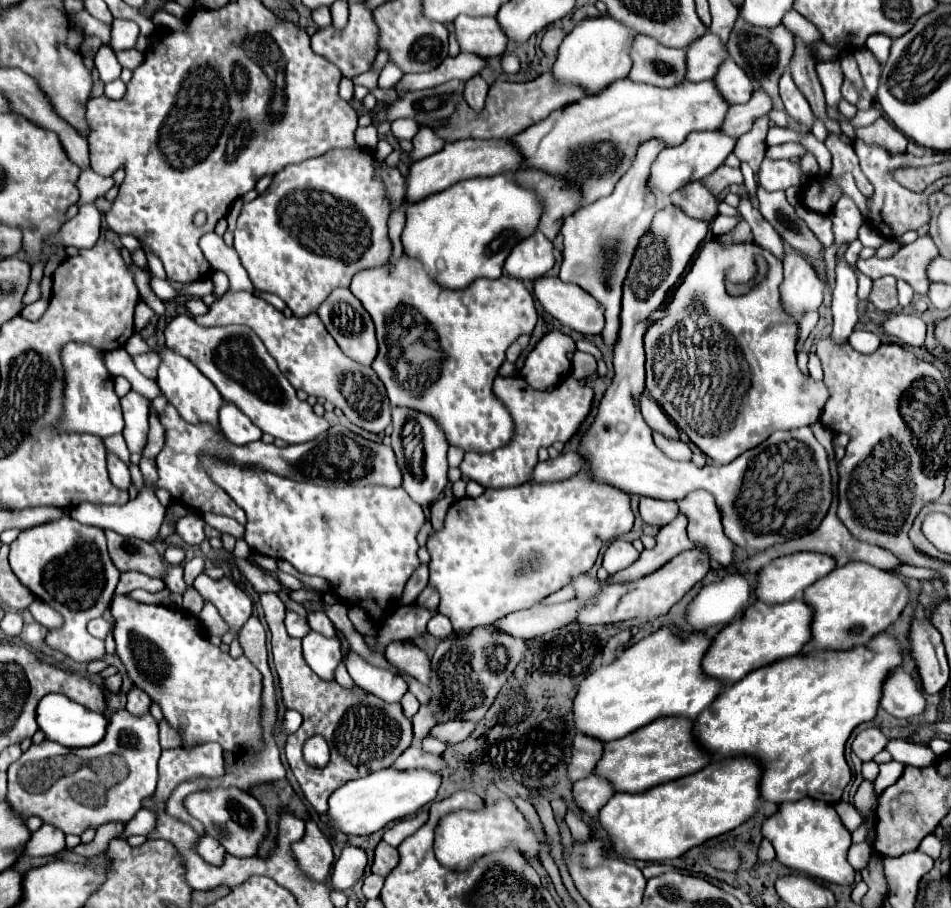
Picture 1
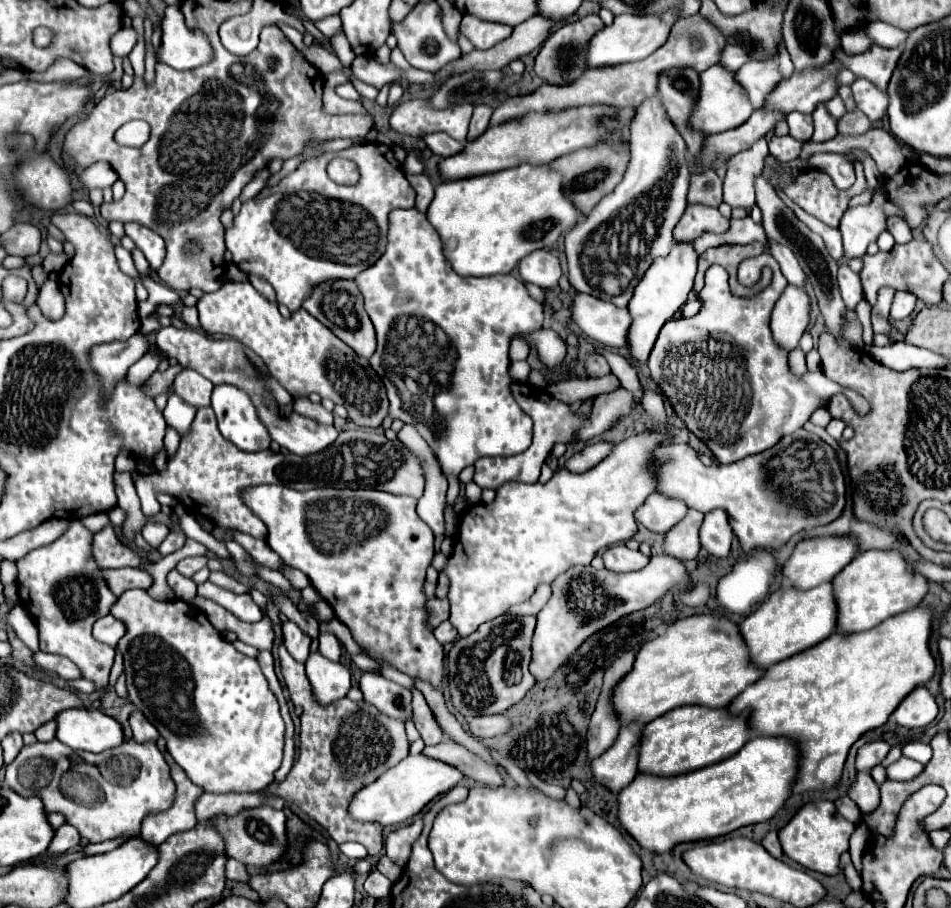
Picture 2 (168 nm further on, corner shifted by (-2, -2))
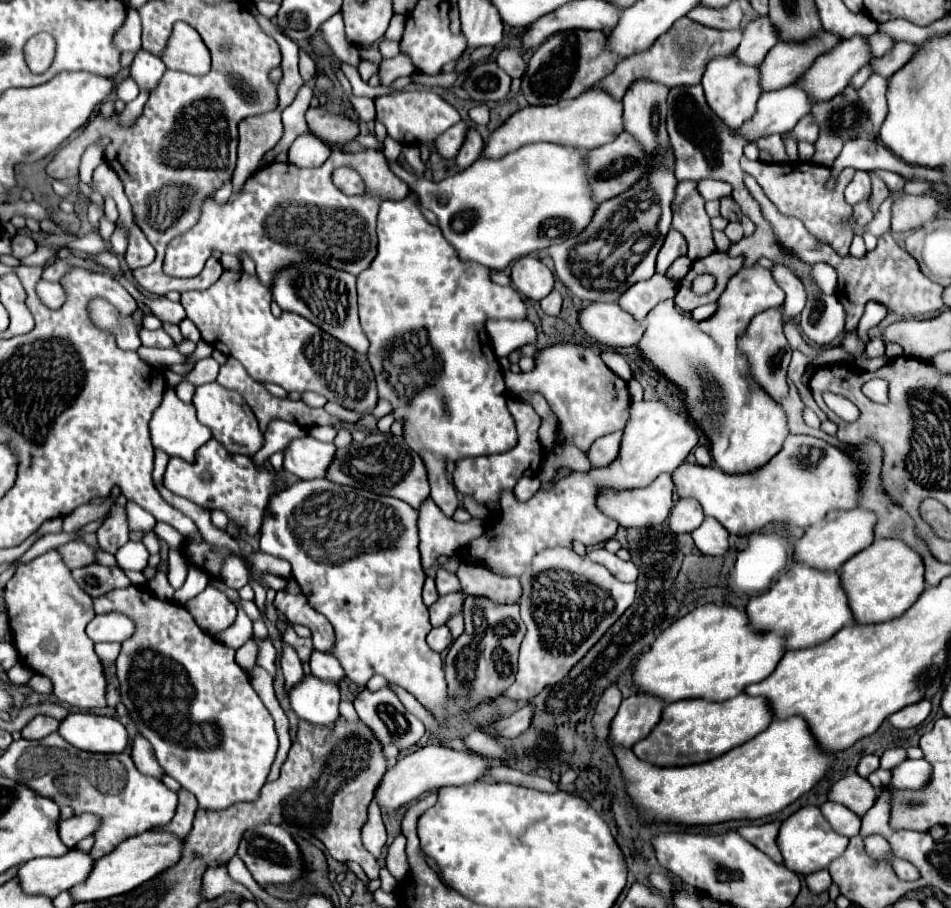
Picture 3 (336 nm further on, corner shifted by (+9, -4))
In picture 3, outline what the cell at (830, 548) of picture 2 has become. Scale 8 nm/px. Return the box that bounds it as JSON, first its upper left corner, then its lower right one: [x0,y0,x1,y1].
[795,507,875,571]

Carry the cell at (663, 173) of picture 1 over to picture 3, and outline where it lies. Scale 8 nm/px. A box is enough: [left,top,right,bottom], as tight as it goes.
[739,83,811,141]

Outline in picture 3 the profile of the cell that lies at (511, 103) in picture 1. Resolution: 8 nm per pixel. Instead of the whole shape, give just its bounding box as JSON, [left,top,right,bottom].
[599,15,751,99]

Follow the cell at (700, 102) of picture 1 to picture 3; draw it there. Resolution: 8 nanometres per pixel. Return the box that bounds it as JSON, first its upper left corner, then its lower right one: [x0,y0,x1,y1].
[701,53,763,129]

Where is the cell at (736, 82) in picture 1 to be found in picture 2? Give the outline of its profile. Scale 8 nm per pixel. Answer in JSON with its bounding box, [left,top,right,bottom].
[734,61,780,109]

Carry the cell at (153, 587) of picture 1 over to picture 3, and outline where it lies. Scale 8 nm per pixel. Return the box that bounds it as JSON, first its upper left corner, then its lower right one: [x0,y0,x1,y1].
[71,563,131,597]

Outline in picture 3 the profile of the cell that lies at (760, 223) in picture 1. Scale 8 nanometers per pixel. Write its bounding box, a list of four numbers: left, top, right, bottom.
[773,265,807,319]

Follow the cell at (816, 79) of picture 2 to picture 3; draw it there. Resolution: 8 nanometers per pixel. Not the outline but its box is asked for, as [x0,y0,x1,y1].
[797,35,873,103]

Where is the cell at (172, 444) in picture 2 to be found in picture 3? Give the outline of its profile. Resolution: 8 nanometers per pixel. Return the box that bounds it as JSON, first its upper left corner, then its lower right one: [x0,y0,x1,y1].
[152,449,169,486]

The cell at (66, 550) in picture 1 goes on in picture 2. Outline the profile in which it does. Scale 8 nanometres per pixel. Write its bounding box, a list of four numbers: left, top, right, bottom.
[16,519,118,689]

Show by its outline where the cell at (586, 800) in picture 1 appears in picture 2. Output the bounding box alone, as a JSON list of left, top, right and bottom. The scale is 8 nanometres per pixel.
[592,723,644,793]

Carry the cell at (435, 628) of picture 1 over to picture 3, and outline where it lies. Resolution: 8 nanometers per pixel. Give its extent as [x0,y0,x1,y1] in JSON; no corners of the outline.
[427,625,453,653]

